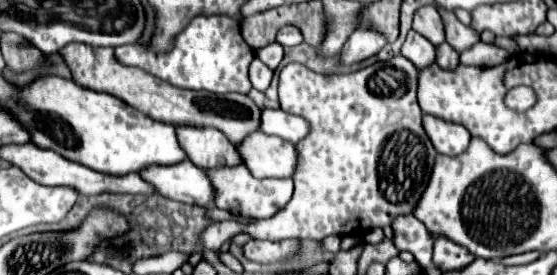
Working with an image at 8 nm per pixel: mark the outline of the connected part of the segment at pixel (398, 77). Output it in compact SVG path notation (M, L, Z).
M395 56L387 62L377 62L357 72L335 74L335 76L315 74L303 64L287 64L279 76L279 104L285 112L301 116L309 122L309 134L295 144L299 156L293 172L295 194L291 202L273 218L257 220L255 224L249 226L239 222L211 224L201 234L205 250L217 252L223 246L223 242L241 232L265 240L287 240L287 238L323 240L325 236L333 234L363 238L361 234L367 234L371 228L389 226L395 216L411 214L417 204L417 198L421 196L421 190L425 190L425 184L429 182L433 160L437 154L421 126L421 108L417 104L415 94L417 94L417 68L403 56Z

